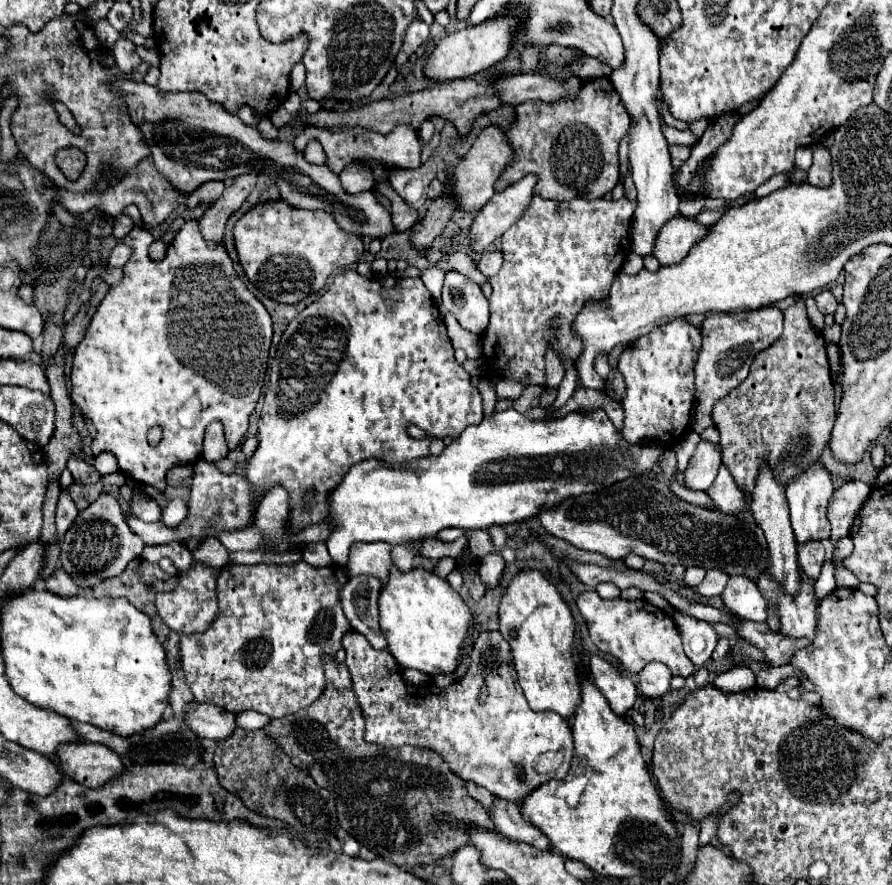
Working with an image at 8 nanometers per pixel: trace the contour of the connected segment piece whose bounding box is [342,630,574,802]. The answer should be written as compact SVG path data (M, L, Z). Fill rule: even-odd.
M348 630L342 638L342 648L346 650L346 664L348 670L356 682L356 692L362 694L362 716L366 720L366 730L364 730L364 740L370 744L378 744L384 748L400 748L400 746L420 746L420 748L430 748L438 752L438 756L444 758L444 762L450 766L450 770L460 776L462 780L472 780L478 786L488 788L494 796L520 802L524 796L528 796L534 788L540 784L556 778L562 780L570 768L572 760L572 730L568 720L564 720L556 712L534 712L530 710L522 688L518 682L514 682L516 670L512 664L512 650L508 648L508 642L504 636L494 630L494 632L482 632L468 654L468 670L466 674L446 686L438 688L434 684L432 688L426 686L410 686L402 678L402 668L392 660L388 652L380 652L368 644L364 636L356 630ZM488 690L486 702L480 702L480 692Z

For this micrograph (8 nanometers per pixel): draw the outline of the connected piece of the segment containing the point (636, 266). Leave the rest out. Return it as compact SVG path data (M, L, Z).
M628 252L628 256L626 256L626 260L624 260L624 270L628 272L628 274L636 274L640 268L642 268L644 264L642 264L642 258L640 256L636 256L634 252Z

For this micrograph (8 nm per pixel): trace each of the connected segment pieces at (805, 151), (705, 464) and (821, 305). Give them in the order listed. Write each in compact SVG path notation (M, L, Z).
M800 148L796 152L796 166L802 170L808 170L812 166L812 152L810 148Z
M700 440L694 458L690 460L684 480L690 490L708 490L722 466L722 450L720 446Z
M822 290L820 294L814 296L814 300L816 300L818 310L820 310L824 316L826 316L826 314L834 314L834 310L836 310L836 306L838 306L838 302L836 302L836 298L832 296L830 290Z

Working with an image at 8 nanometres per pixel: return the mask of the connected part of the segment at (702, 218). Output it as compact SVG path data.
M724 206L724 208L721 208L720 210L706 210L701 212L698 216L696 216L693 221L703 224L703 225L712 225L716 223L726 212L728 208Z

